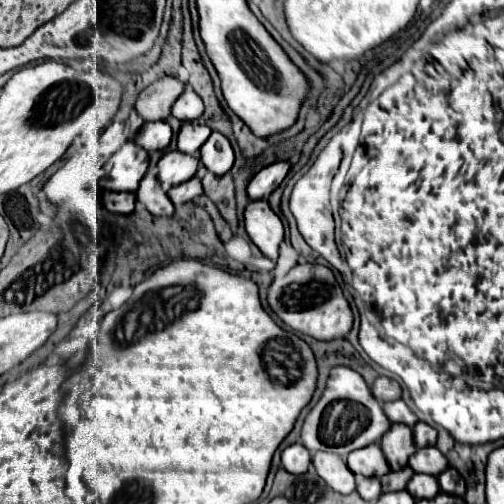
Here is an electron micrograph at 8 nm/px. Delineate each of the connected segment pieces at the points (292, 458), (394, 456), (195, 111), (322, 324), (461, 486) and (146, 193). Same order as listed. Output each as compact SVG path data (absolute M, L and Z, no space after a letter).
M295 443L283 451L281 463L289 473L305 473L311 465L311 453L301 443Z
M401 423L391 425L387 435L383 435L383 439L379 443L381 443L381 449L393 471L399 471L401 467L405 467L409 457L417 451L417 447L413 443L413 431Z
M185 91L185 95L181 95L173 105L171 113L181 121L199 119L203 115L203 101L195 91Z
M295 265L285 277L277 277L269 287L267 301L271 309L293 329L305 335L311 335L319 341L333 341L345 337L353 327L351 307L335 281L335 275L329 267L323 265Z
M453 467L445 469L445 471L437 477L437 481L439 481L439 487L441 487L443 493L457 495L457 497L463 497L463 495L465 495L465 481L461 479L461 475L459 475Z
M145 175L139 183L137 189L137 201L141 201L149 213L153 213L155 217L171 217L173 215L173 203L167 195L167 191L163 191L161 183L157 181L155 175Z

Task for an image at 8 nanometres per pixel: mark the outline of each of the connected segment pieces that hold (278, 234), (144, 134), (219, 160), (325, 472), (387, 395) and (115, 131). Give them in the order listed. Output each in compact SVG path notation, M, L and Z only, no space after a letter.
M257 199L247 205L245 229L261 253L277 261L279 243L283 241L283 225L279 215L269 207L267 199Z
M149 121L133 135L133 143L141 145L145 151L165 149L169 141L171 141L171 127L165 121Z
M213 131L209 135L209 139L205 141L205 145L201 147L199 153L201 153L201 163L215 175L225 175L235 161L229 139L219 131Z
M315 453L313 455L313 465L317 475L337 493L349 495L355 491L355 477L347 463L335 455L335 453Z
M379 377L373 383L373 395L375 399L383 399L383 401L401 399L401 385L389 377Z
M113 121L105 133L101 135L101 149L103 153L111 155L113 151L117 151L125 141L127 141L127 121Z

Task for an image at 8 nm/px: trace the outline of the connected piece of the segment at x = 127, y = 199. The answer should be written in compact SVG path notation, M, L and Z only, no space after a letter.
M103 191L101 203L105 209L113 213L131 213L135 209L135 193L117 193L117 191Z

